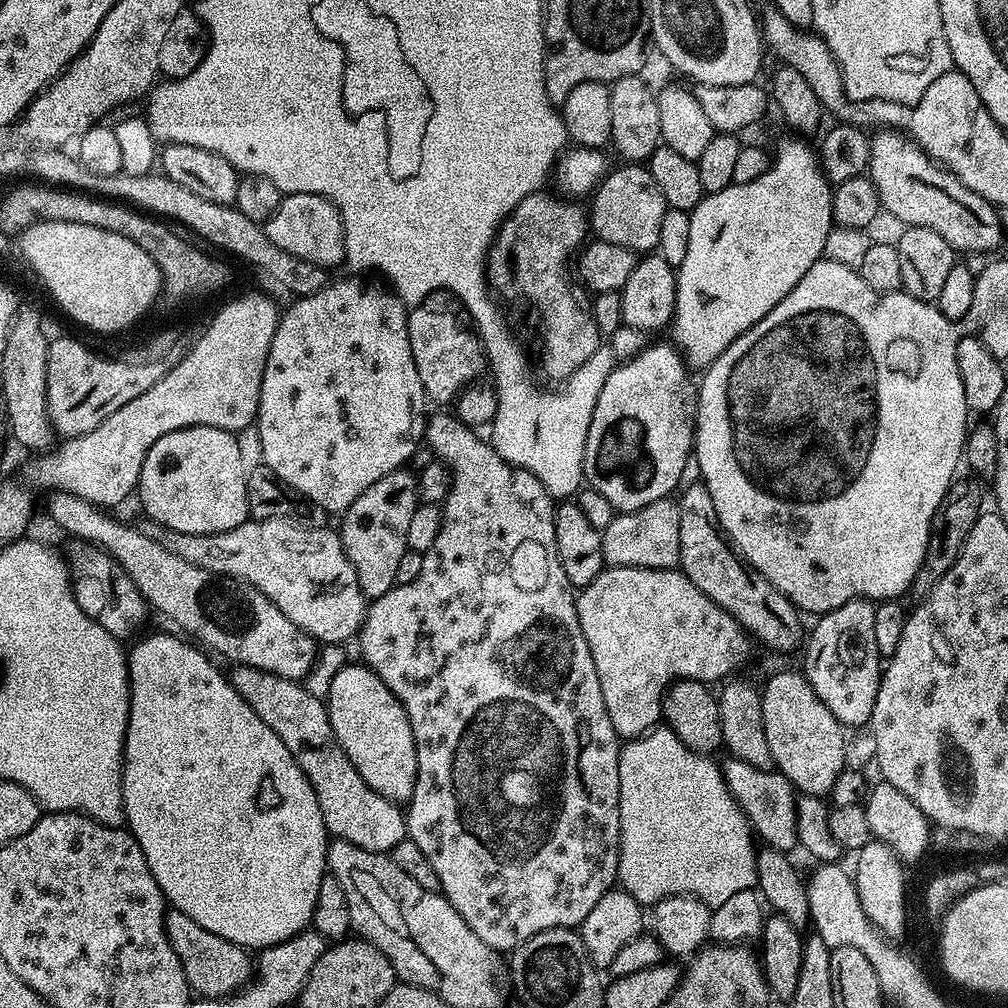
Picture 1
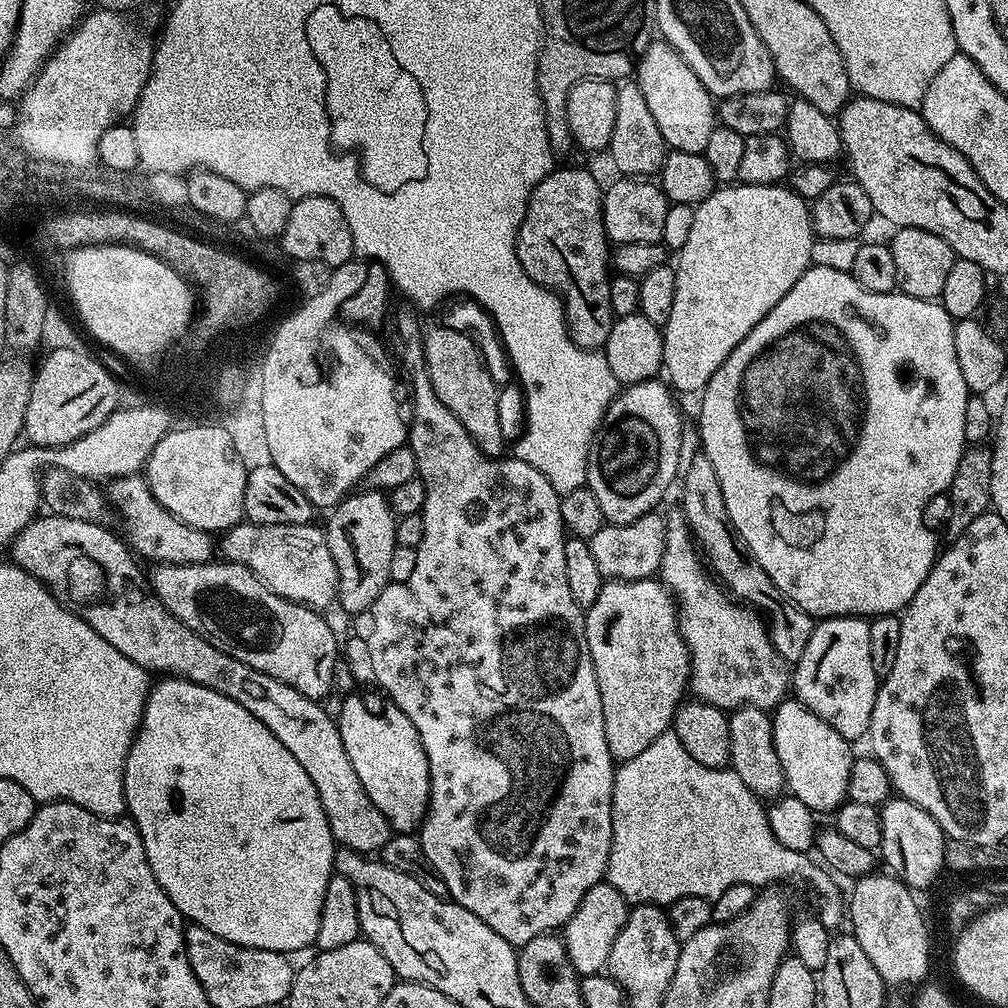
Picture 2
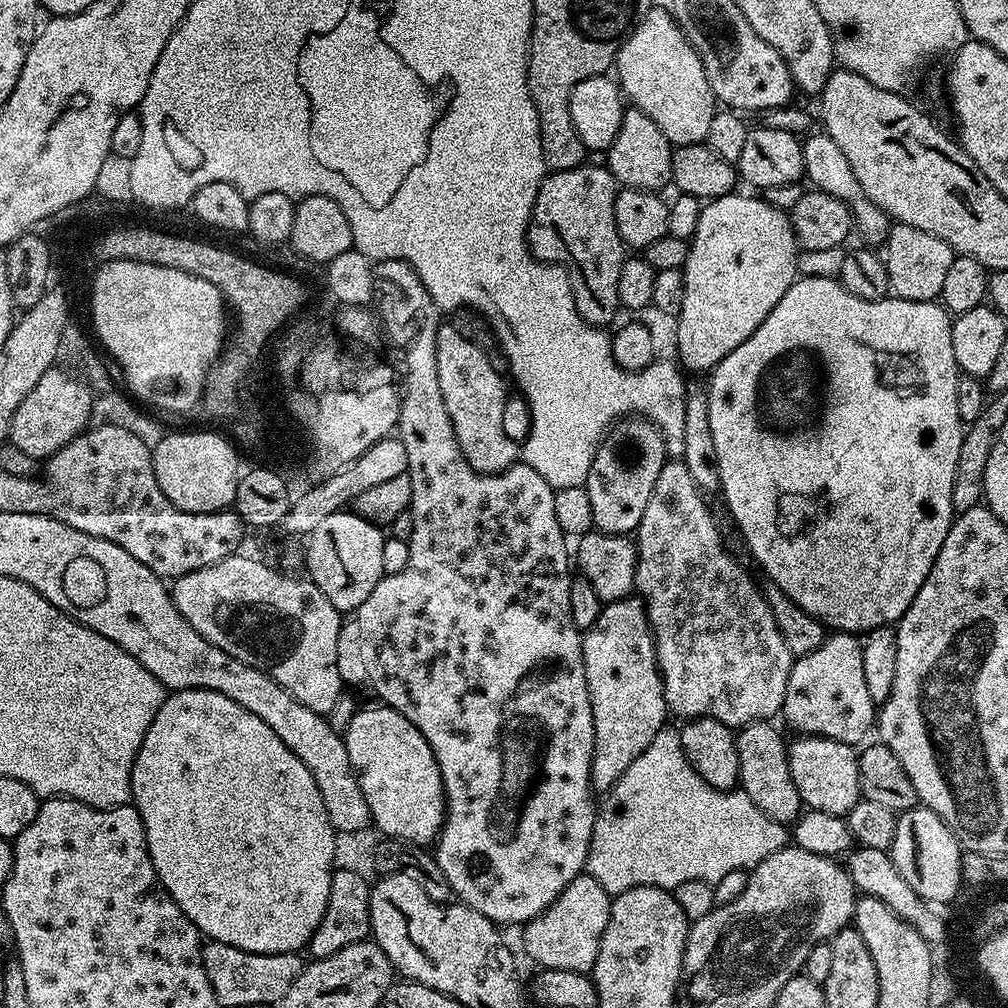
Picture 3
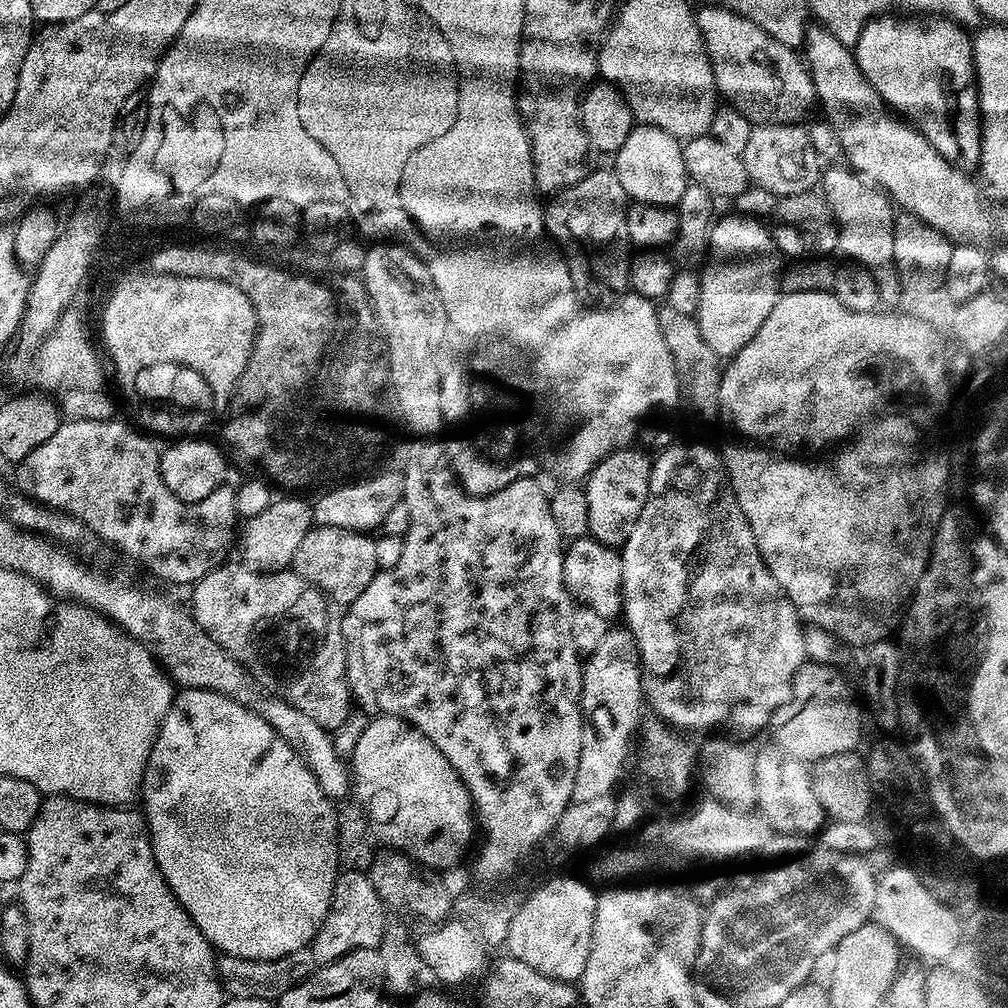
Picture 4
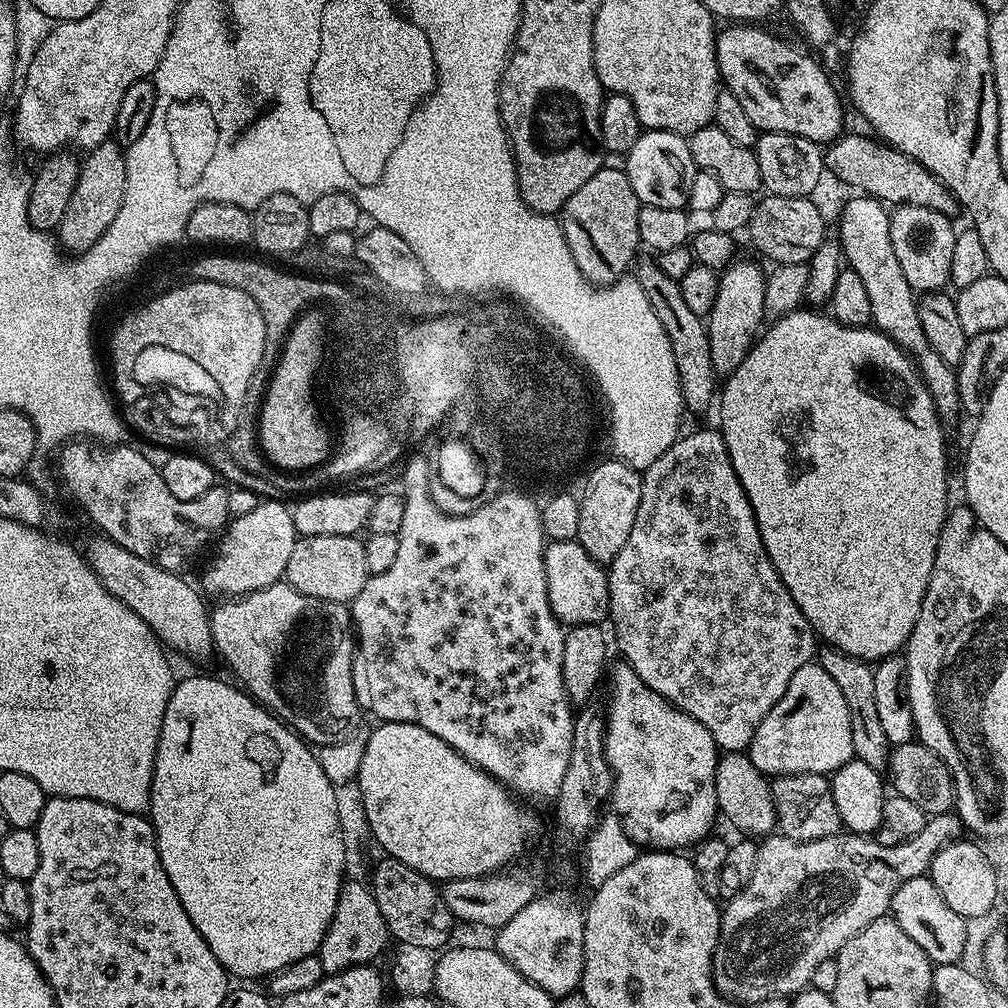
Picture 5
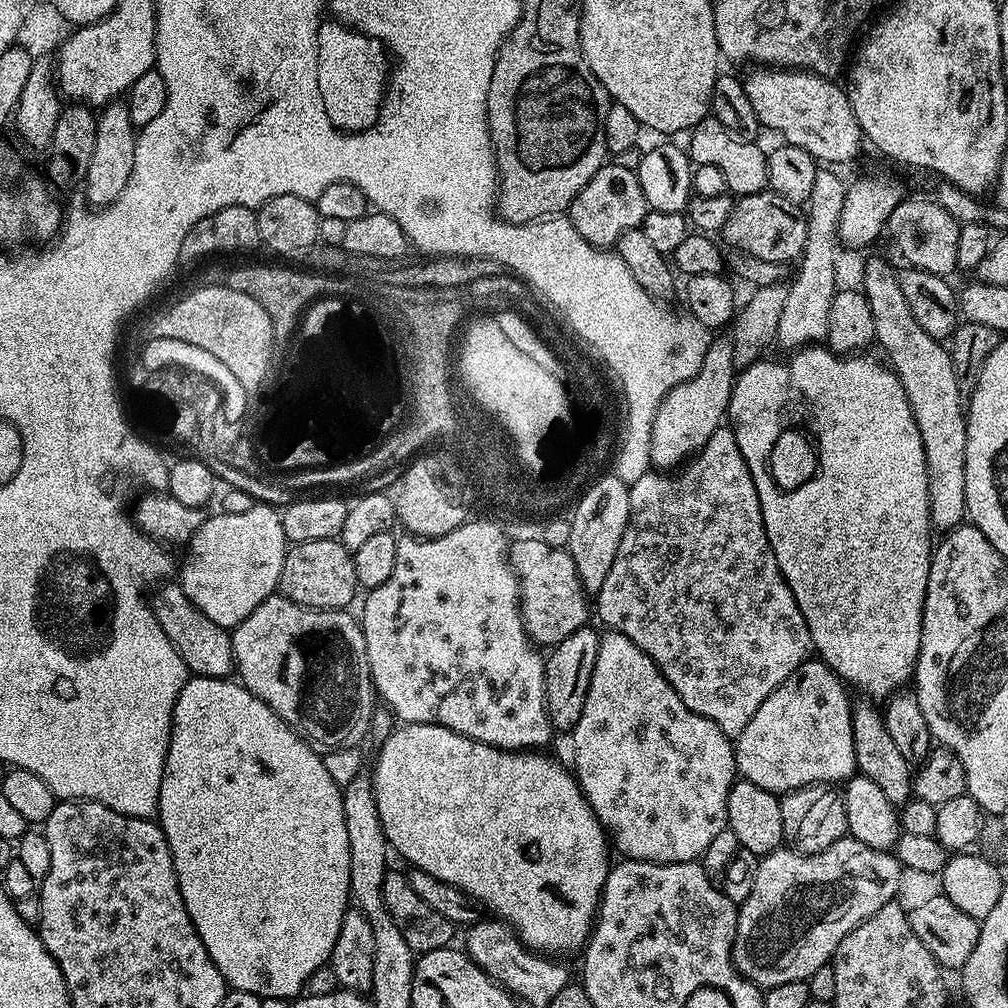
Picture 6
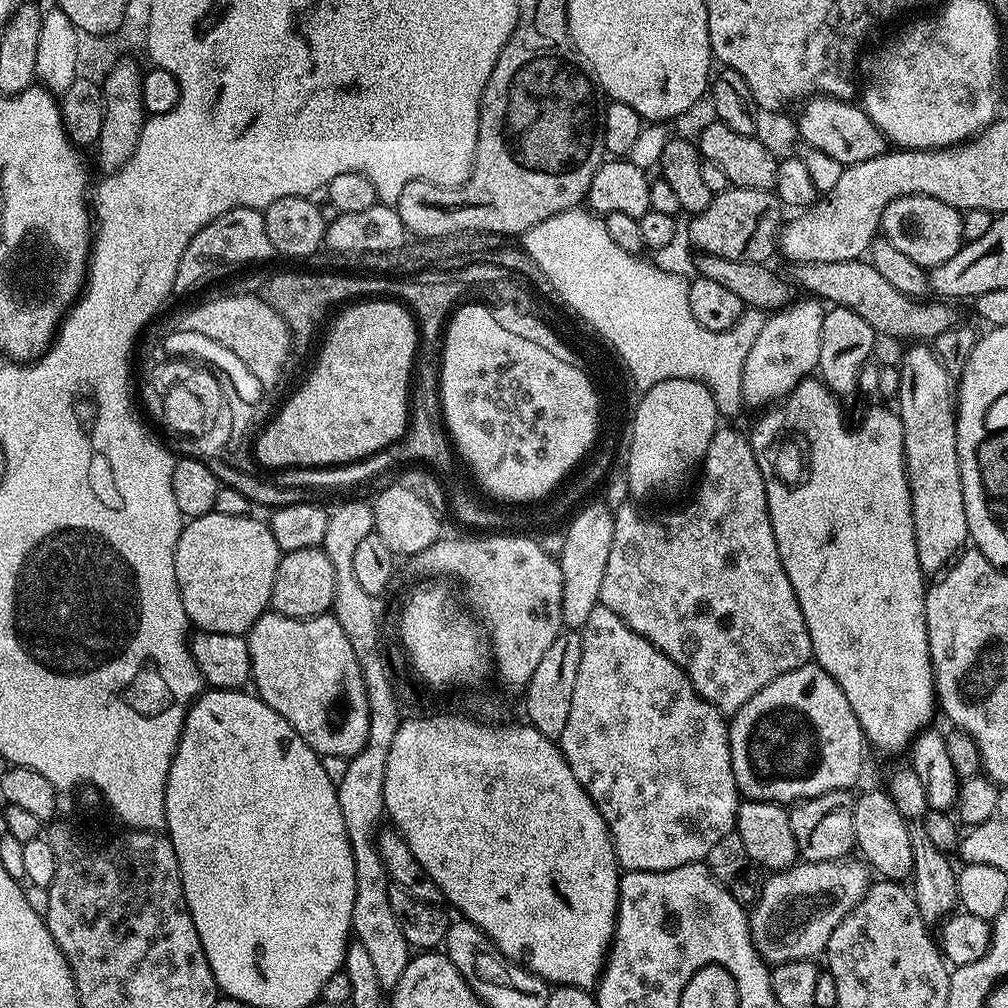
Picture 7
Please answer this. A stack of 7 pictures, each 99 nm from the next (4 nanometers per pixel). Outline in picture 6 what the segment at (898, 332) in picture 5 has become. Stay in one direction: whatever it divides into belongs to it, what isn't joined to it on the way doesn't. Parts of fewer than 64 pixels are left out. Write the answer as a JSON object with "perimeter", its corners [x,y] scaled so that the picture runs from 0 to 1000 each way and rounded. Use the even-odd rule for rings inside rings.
{"perimeter":[[[861,258],[857,262],[857,295],[863,300],[863,312],[867,312],[868,340],[878,349],[880,360],[899,387],[903,407],[911,419],[911,431],[915,431],[915,442],[919,446],[919,466],[921,467],[921,485],[923,486],[923,514],[929,526],[943,526],[957,519],[958,502],[958,401],[950,383],[948,368],[944,362],[944,350],[934,338],[929,337],[903,312],[899,296],[895,292],[890,267],[884,266],[877,258]]]}

